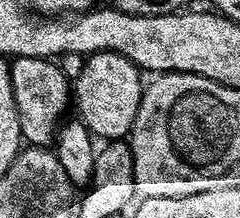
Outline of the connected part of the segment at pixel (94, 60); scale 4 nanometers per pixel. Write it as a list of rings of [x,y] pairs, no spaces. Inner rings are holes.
[[[92,52],[86,56],[84,70],[80,78],[72,82],[72,104],[90,135],[102,142],[129,137],[130,127],[134,125],[136,110],[140,110],[144,80],[140,69],[124,54],[115,52]]]

